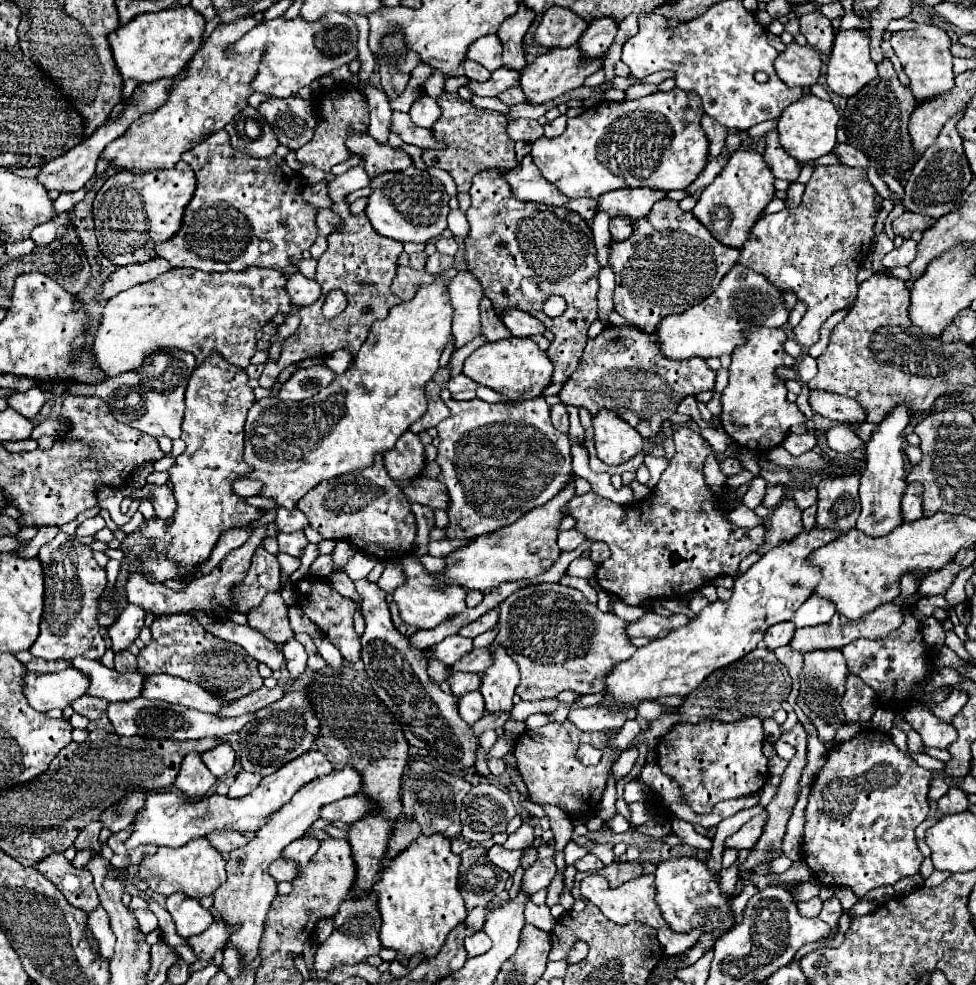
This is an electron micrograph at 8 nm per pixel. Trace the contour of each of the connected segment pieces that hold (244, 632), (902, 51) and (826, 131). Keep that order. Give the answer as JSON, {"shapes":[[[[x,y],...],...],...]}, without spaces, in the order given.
{"shapes":[[[[228,621],[222,625],[216,623],[216,627],[212,627],[212,631],[218,639],[240,645],[250,657],[254,657],[260,663],[266,663],[270,669],[280,669],[284,665],[282,649],[278,649],[276,643],[266,639],[260,631],[252,629],[250,625],[236,625],[236,623]]],[[[920,23],[914,31],[896,31],[890,39],[904,73],[910,79],[910,91],[916,103],[924,103],[928,99],[940,97],[954,87],[954,73],[952,73],[952,53],[950,53],[950,37],[936,25]]],[[[806,95],[800,101],[788,105],[778,119],[780,143],[798,161],[814,161],[822,155],[828,155],[836,145],[836,127],[838,127],[838,111],[832,101],[818,99],[814,95]]]]}

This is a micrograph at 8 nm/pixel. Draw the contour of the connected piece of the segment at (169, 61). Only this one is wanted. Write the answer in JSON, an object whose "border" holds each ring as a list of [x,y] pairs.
{"border":[[[190,5],[164,9],[160,13],[136,15],[136,19],[128,21],[128,25],[122,25],[112,35],[108,35],[120,75],[140,83],[180,75],[204,41],[204,25],[206,19],[200,17],[200,13]]]}

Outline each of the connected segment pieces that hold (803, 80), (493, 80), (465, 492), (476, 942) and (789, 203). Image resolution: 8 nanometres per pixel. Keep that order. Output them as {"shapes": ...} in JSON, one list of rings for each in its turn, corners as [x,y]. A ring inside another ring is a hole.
{"shapes":[[[[790,43],[782,53],[778,53],[774,69],[788,87],[810,87],[816,83],[822,69],[820,53],[808,45],[800,47]]],[[[496,69],[490,77],[488,83],[468,83],[468,87],[476,93],[476,95],[482,95],[482,97],[496,97],[498,93],[506,91],[508,87],[516,87],[520,83],[520,73],[522,71],[516,71],[516,69]]],[[[542,397],[530,401],[500,401],[486,403],[480,399],[472,401],[446,401],[450,417],[438,423],[438,465],[442,473],[440,483],[448,487],[450,495],[450,527],[446,529],[448,539],[474,539],[480,535],[494,533],[506,525],[518,521],[524,513],[548,503],[556,497],[566,483],[572,479],[572,441],[568,435],[556,431],[550,423],[550,407]]],[[[476,931],[472,937],[466,939],[466,953],[468,957],[478,957],[482,953],[486,953],[492,947],[490,937],[484,931]]],[[[790,183],[788,191],[786,191],[786,207],[796,207],[802,201],[802,193],[804,193],[804,185],[802,183]]]]}

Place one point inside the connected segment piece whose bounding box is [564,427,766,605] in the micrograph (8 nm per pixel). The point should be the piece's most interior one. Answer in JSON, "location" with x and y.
{"location":[675,541]}

